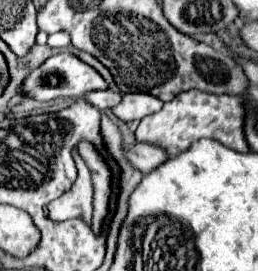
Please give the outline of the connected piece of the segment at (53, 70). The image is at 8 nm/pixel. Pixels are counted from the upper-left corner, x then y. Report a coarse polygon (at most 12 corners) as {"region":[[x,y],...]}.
{"region":[[72,53],[34,69],[20,91],[36,101],[78,99],[106,81]]}

